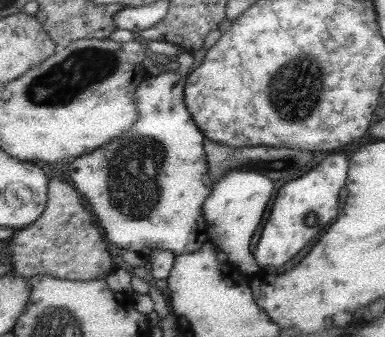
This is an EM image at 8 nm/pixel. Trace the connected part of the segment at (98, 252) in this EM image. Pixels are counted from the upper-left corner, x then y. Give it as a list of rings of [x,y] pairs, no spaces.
[[[50,176],[50,182],[49,202],[41,218],[11,236],[9,259],[12,272],[26,278],[49,275],[70,281],[104,278],[113,269],[107,238],[99,236],[99,228],[93,224],[93,216],[83,206],[73,184],[61,180],[59,176]]]

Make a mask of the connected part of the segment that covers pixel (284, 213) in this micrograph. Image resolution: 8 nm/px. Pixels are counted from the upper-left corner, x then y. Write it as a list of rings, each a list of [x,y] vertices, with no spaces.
[[[322,154],[317,164],[305,174],[284,183],[269,210],[269,220],[262,226],[255,242],[255,263],[273,268],[297,254],[323,226],[337,216],[337,196],[345,182],[347,160],[343,154]]]

